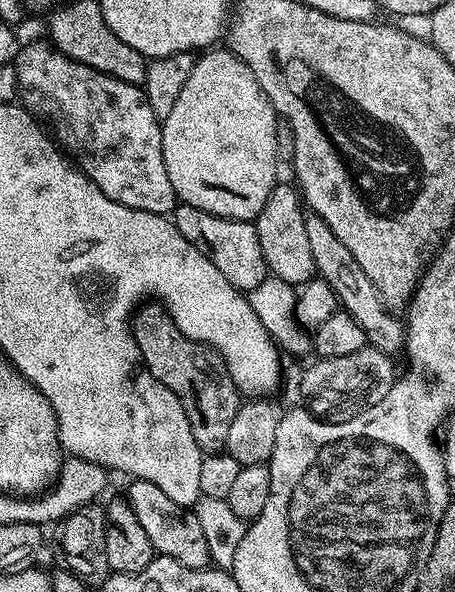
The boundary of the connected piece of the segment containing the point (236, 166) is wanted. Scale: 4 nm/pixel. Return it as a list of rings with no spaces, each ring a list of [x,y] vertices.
[[[220,49],[205,50],[197,58],[194,69],[190,73],[190,78],[186,81],[186,85],[182,85],[182,93],[178,93],[178,101],[174,101],[174,109],[170,109],[170,113],[163,116],[162,151],[166,161],[166,173],[170,177],[170,185],[174,185],[174,193],[180,203],[194,205],[194,209],[202,209],[206,213],[217,215],[218,217],[252,221],[255,220],[258,213],[262,213],[262,205],[266,205],[266,197],[270,197],[273,187],[278,182],[278,176],[276,176],[278,150],[277,134],[275,132],[278,116],[276,110],[270,105],[266,93],[262,93],[262,85],[258,85],[254,73],[250,73],[250,69],[244,62],[231,49],[216,50]]]

